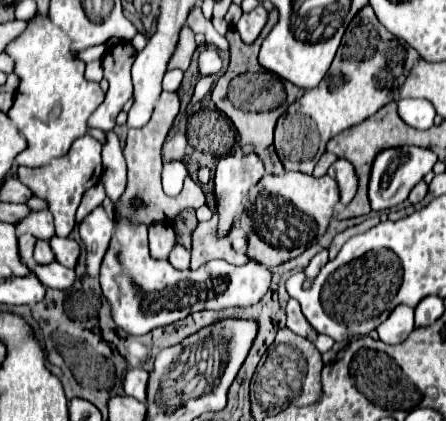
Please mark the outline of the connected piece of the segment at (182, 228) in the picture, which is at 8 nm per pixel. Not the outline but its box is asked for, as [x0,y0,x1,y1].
[173,208,197,250]

